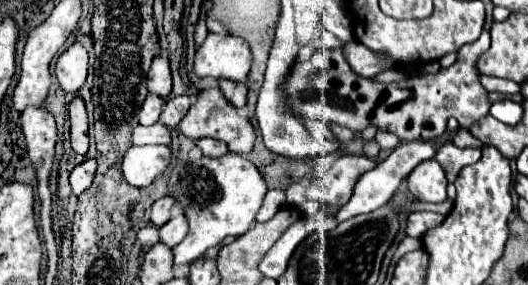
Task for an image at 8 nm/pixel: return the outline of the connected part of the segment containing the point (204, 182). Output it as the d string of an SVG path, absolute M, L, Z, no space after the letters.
M227 152L219 158L203 156L195 162L187 162L185 174L181 176L179 188L175 192L175 200L185 212L189 232L183 242L173 248L175 264L191 264L199 260L207 248L221 244L227 236L243 236L255 222L265 194L267 186L263 176L245 156Z

